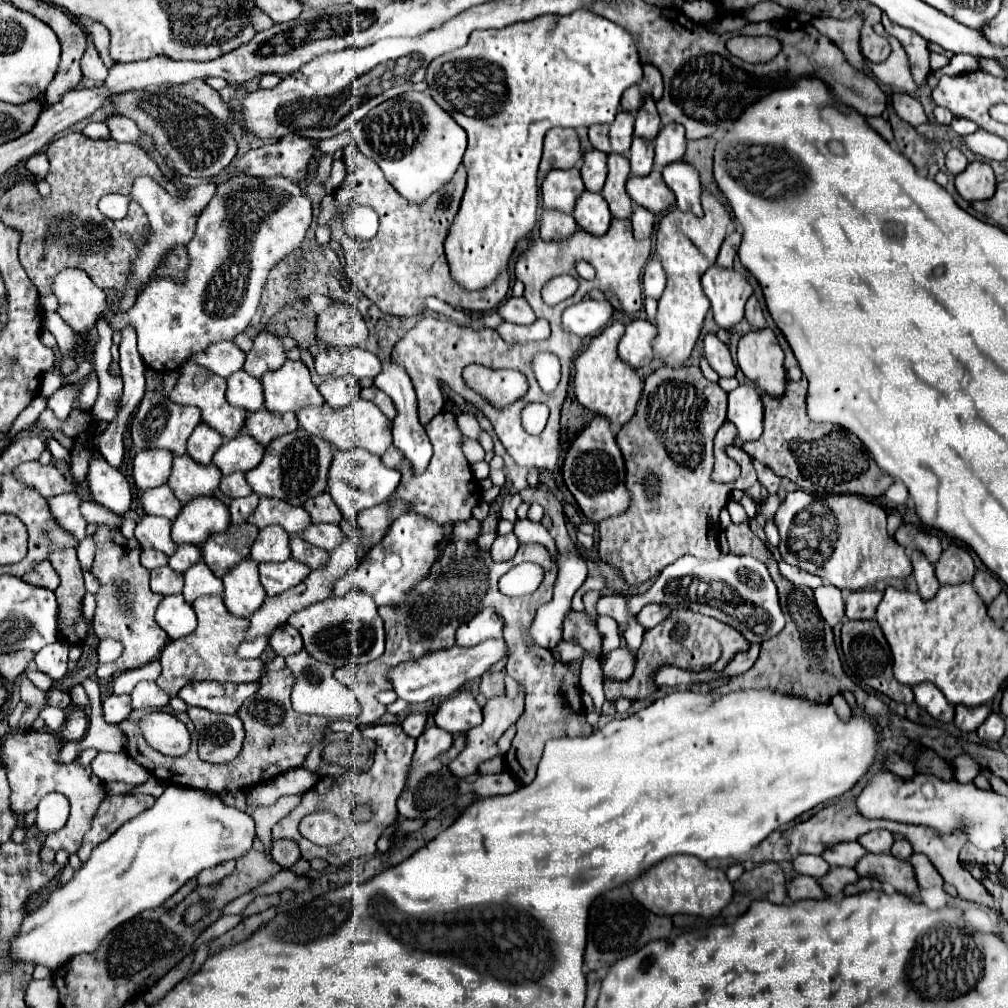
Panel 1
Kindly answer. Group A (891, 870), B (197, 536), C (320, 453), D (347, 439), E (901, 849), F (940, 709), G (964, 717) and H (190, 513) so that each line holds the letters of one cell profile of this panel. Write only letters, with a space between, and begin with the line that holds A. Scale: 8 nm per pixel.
A
B H
C
D
E
F
G

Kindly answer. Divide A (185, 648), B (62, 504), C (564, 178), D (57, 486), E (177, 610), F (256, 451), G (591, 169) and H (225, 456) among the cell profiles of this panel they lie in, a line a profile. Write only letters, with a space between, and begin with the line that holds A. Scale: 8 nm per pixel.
A
B
C
D
E
F H
G

